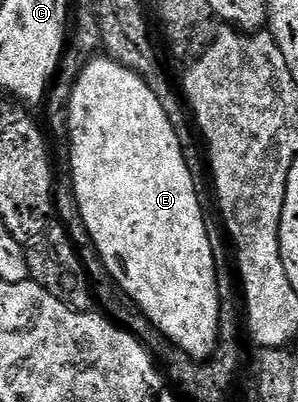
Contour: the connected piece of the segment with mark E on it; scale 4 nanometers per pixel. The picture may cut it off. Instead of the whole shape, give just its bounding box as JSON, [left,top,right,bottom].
[66,56,220,360]

